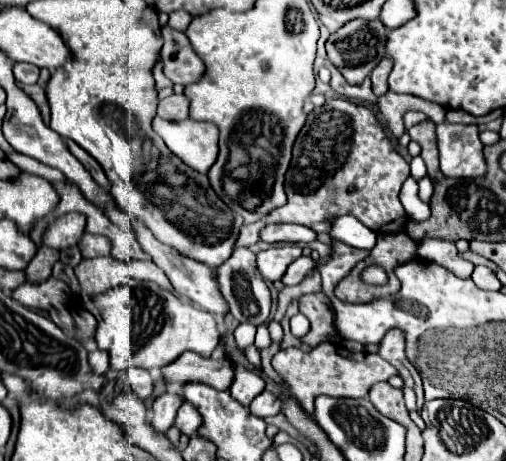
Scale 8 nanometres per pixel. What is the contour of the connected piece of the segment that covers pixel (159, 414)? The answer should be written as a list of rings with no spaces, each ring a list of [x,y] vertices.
[[[169,392],[155,398],[155,402],[151,406],[151,416],[153,416],[151,424],[159,434],[165,434],[173,426],[173,420],[175,420],[175,414],[177,414],[181,402],[183,400],[179,396],[169,394]]]

